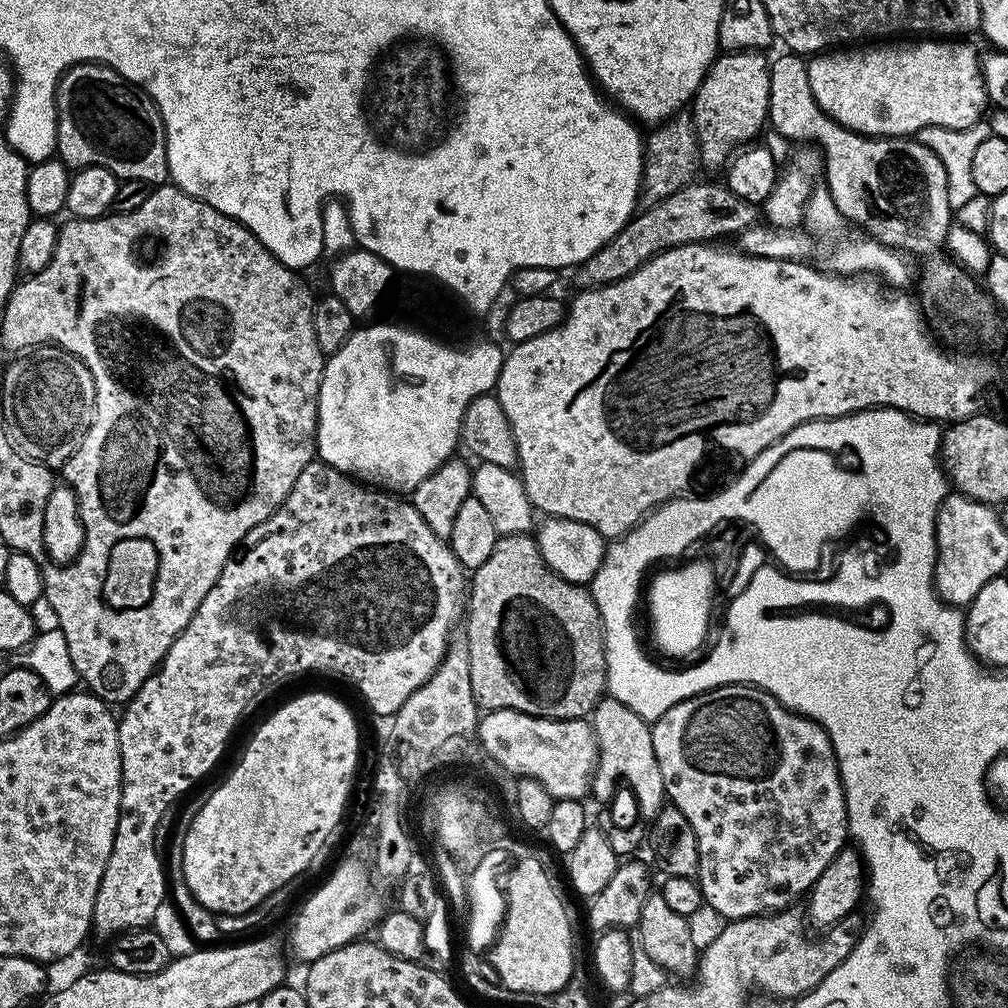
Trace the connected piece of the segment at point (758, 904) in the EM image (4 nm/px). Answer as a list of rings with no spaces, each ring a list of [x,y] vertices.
[[[723,684],[720,688],[711,688],[697,696],[678,702],[662,718],[651,725],[654,754],[658,758],[658,770],[662,770],[665,797],[682,814],[686,814],[686,822],[694,830],[697,838],[698,862],[700,863],[698,879],[704,895],[705,905],[713,908],[725,921],[741,920],[751,916],[762,916],[770,912],[778,912],[795,905],[796,899],[812,891],[814,882],[818,882],[818,874],[830,866],[830,862],[846,847],[848,835],[848,815],[846,814],[846,798],[844,787],[840,781],[840,771],[836,765],[836,755],[832,749],[830,738],[820,724],[808,716],[800,716],[791,712],[778,698],[774,698],[766,690],[756,688],[752,684]]]

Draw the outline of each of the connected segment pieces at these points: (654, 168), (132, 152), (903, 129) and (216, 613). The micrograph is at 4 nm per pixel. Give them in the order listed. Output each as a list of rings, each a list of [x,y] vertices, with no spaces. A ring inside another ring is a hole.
[[[680,111],[675,116],[669,117],[667,120],[658,124],[645,139],[644,162],[643,162],[643,178],[640,183],[640,196],[637,200],[637,207],[644,211],[653,208],[654,205],[660,204],[662,199],[670,197],[677,193],[683,186],[695,181],[697,170],[700,170],[699,163],[699,144],[697,142],[697,134],[694,130],[693,120],[687,111]]]
[[[85,62],[82,64],[74,64],[60,78],[60,85],[56,87],[56,150],[55,155],[68,165],[69,169],[79,170],[89,168],[90,166],[98,166],[110,170],[120,180],[145,180],[149,186],[159,186],[169,179],[168,175],[168,143],[166,142],[166,134],[164,133],[164,123],[160,117],[158,106],[148,97],[147,92],[142,88],[137,88],[128,80],[122,79],[113,68],[99,62]]]
[[[920,38],[917,44],[908,44],[903,48],[900,42],[876,42],[873,48],[868,46],[844,46],[839,50],[829,50],[813,55],[807,61],[808,77],[810,78],[810,90],[814,94],[814,102],[822,106],[824,113],[831,120],[837,122],[843,128],[849,128],[851,132],[860,132],[863,136],[877,138],[912,138],[924,128],[949,128],[950,130],[962,130],[974,126],[985,115],[984,107],[989,107],[988,92],[984,88],[984,74],[982,71],[981,53],[976,53],[976,48],[964,38]]]
[[[316,458],[316,459],[313,459],[313,461],[312,461],[312,463],[310,463],[310,464],[308,464],[308,465],[307,465],[307,466],[306,466],[306,470],[302,470],[302,474],[298,474],[298,482],[294,482],[294,486],[293,486],[293,487],[292,487],[292,489],[291,489],[291,490],[290,490],[290,494],[289,494],[289,495],[288,495],[288,496],[287,496],[287,498],[285,498],[285,500],[284,500],[284,501],[283,501],[283,502],[282,502],[282,506],[278,506],[278,510],[277,510],[277,511],[276,511],[276,512],[275,512],[275,513],[274,513],[274,514],[270,514],[270,518],[266,518],[266,522],[262,522],[262,523],[261,523],[261,524],[259,524],[259,525],[258,525],[258,526],[254,526],[254,530],[250,530],[250,534],[246,534],[246,538],[245,538],[245,539],[244,539],[244,543],[243,543],[243,544],[241,544],[241,545],[240,545],[240,547],[239,547],[239,548],[237,548],[237,549],[236,549],[236,551],[235,551],[235,552],[233,552],[233,553],[232,553],[232,557],[231,557],[231,558],[229,558],[229,559],[228,559],[228,561],[227,561],[227,562],[226,562],[226,566],[222,566],[222,574],[218,574],[218,582],[214,582],[214,586],[210,586],[210,594],[206,594],[206,598],[202,598],[202,606],[198,606],[198,610],[194,610],[194,618],[190,618],[190,622],[189,622],[189,623],[188,623],[188,625],[187,625],[187,626],[186,626],[186,630],[182,630],[182,634],[178,634],[178,638],[174,638],[174,642],[173,642],[173,643],[172,643],[172,645],[171,645],[171,646],[170,646],[170,650],[169,650],[169,651],[168,651],[168,653],[166,653],[166,655],[164,655],[164,660],[163,660],[163,662],[162,662],[162,663],[160,663],[160,666],[159,666],[159,668],[157,668],[157,669],[156,669],[156,671],[155,671],[155,672],[153,672],[153,673],[152,673],[152,676],[151,676],[151,677],[150,677],[150,678],[146,678],[146,682],[142,682],[142,686],[141,686],[141,687],[140,687],[140,689],[139,689],[139,690],[138,690],[138,694],[134,694],[134,698],[133,698],[133,699],[132,699],[132,700],[130,700],[130,701],[128,701],[128,703],[127,703],[127,704],[125,704],[125,705],[123,705],[123,708],[122,708],[122,711],[121,711],[121,712],[124,712],[124,713],[122,713],[122,714],[121,714],[121,713],[119,713],[119,716],[118,716],[118,746],[119,746],[119,747],[120,747],[120,753],[121,753],[121,754],[122,754],[122,778],[123,778],[123,779],[124,779],[124,780],[123,780],[123,782],[121,782],[121,783],[120,783],[120,813],[119,813],[119,814],[118,814],[118,830],[117,830],[117,831],[116,831],[116,833],[115,833],[115,834],[114,834],[114,846],[113,846],[113,847],[112,847],[112,849],[111,849],[111,850],[110,850],[110,858],[106,858],[106,870],[102,870],[102,882],[101,882],[101,883],[100,883],[100,885],[99,885],[99,886],[98,886],[98,898],[94,898],[94,914],[93,914],[93,915],[92,915],[92,932],[93,932],[93,933],[95,933],[95,935],[97,935],[97,934],[98,934],[98,935],[100,935],[100,936],[108,936],[108,937],[107,937],[107,938],[115,938],[115,937],[117,937],[117,936],[119,936],[119,935],[120,935],[120,933],[121,933],[121,932],[130,932],[130,931],[132,931],[132,929],[133,929],[133,928],[147,928],[147,927],[149,927],[149,925],[151,925],[151,924],[152,924],[152,923],[153,923],[153,921],[152,921],[152,919],[154,919],[154,918],[155,918],[155,916],[156,916],[156,911],[158,911],[158,910],[159,910],[159,908],[160,908],[160,907],[162,907],[162,906],[163,906],[163,904],[164,904],[164,900],[165,900],[165,904],[166,904],[166,897],[167,897],[167,896],[168,896],[168,895],[169,895],[169,892],[170,892],[170,889],[169,889],[169,887],[168,887],[168,881],[167,881],[167,879],[166,879],[166,864],[165,864],[165,861],[164,861],[164,860],[163,860],[163,859],[162,859],[162,853],[161,853],[161,852],[160,852],[160,851],[158,851],[158,850],[157,850],[157,848],[156,848],[156,830],[157,830],[157,828],[159,828],[159,827],[161,827],[161,824],[162,824],[162,820],[160,820],[160,815],[162,815],[162,814],[163,814],[163,812],[164,812],[164,811],[166,811],[166,810],[167,810],[167,808],[168,808],[168,807],[170,807],[170,806],[171,806],[171,804],[172,804],[172,803],[174,803],[174,802],[175,802],[175,800],[176,800],[176,799],[178,799],[178,800],[177,800],[177,801],[179,801],[179,800],[180,800],[180,799],[181,799],[181,797],[183,797],[183,796],[184,796],[184,795],[185,795],[185,794],[188,794],[188,793],[191,793],[191,792],[192,792],[192,791],[193,791],[193,789],[192,789],[192,790],[191,790],[191,788],[192,788],[192,787],[194,787],[194,786],[195,786],[195,784],[196,784],[196,783],[198,783],[198,782],[199,782],[199,780],[200,780],[200,779],[202,779],[202,778],[203,778],[203,776],[204,776],[204,775],[206,775],[206,774],[207,774],[207,772],[208,772],[208,771],[210,771],[210,770],[211,770],[211,768],[212,768],[212,767],[214,767],[214,766],[215,766],[215,764],[216,764],[216,763],[218,763],[218,762],[219,762],[219,760],[220,760],[220,755],[222,755],[222,754],[223,754],[223,752],[224,752],[224,743],[226,743],[226,742],[227,742],[227,740],[228,740],[228,739],[230,739],[230,738],[231,738],[231,736],[232,736],[232,731],[234,731],[234,730],[235,730],[235,728],[236,728],[236,723],[238,723],[238,722],[239,722],[239,720],[240,720],[240,719],[242,719],[242,718],[243,718],[243,716],[244,716],[244,715],[246,715],[246,714],[247,714],[247,712],[248,712],[248,711],[250,711],[250,710],[251,710],[251,708],[256,708],[256,707],[258,707],[258,706],[259,706],[259,704],[260,704],[260,703],[262,703],[262,702],[263,702],[263,700],[264,700],[264,699],[266,699],[266,698],[267,698],[267,696],[268,696],[268,695],[270,695],[270,694],[271,694],[271,692],[272,692],[272,691],[274,691],[274,690],[275,690],[275,688],[276,688],[276,687],[278,687],[278,686],[279,686],[279,684],[284,684],[284,683],[286,683],[286,682],[287,682],[287,680],[288,680],[288,679],[290,679],[290,678],[291,678],[291,676],[300,676],[300,675],[302,675],[302,674],[303,674],[303,672],[333,672],[333,674],[334,674],[334,675],[336,675],[336,676],[345,676],[345,678],[346,678],[346,679],[348,679],[348,680],[349,680],[349,682],[350,682],[350,683],[352,683],[352,684],[353,684],[353,686],[354,686],[354,687],[356,687],[356,688],[357,688],[357,690],[358,690],[358,691],[360,691],[360,692],[361,692],[361,694],[362,694],[362,695],[364,695],[364,700],[365,700],[365,702],[366,702],[366,703],[368,703],[368,704],[369,704],[369,706],[370,706],[370,707],[372,707],[372,708],[373,708],[373,710],[374,710],[374,711],[376,711],[376,712],[377,712],[377,714],[378,714],[378,715],[380,715],[380,716],[386,716],[386,718],[388,718],[388,717],[391,717],[391,716],[392,716],[392,715],[393,715],[393,714],[395,714],[395,713],[397,713],[397,712],[399,712],[399,711],[400,711],[400,707],[401,707],[401,706],[402,706],[402,702],[406,702],[406,698],[410,698],[410,694],[414,694],[414,690],[418,690],[418,686],[422,686],[422,685],[423,685],[423,684],[424,684],[424,683],[426,683],[426,682],[427,682],[427,681],[428,681],[428,679],[430,679],[430,677],[431,677],[431,676],[432,676],[432,675],[433,675],[433,674],[434,674],[434,670],[435,670],[435,669],[436,669],[436,667],[437,667],[437,666],[439,666],[439,665],[440,665],[440,663],[441,663],[441,662],[442,662],[442,658],[443,658],[443,657],[444,657],[444,651],[445,651],[445,650],[447,650],[447,649],[448,649],[448,641],[449,641],[449,639],[450,639],[450,637],[451,637],[451,636],[452,636],[452,635],[453,635],[453,632],[454,632],[454,629],[452,629],[452,627],[454,627],[454,626],[455,626],[455,624],[456,624],[456,619],[458,619],[458,618],[459,618],[459,616],[460,616],[460,619],[461,619],[461,616],[462,616],[462,609],[463,609],[463,608],[464,608],[464,607],[465,607],[465,604],[466,604],[466,569],[465,569],[465,568],[464,568],[464,567],[463,567],[463,566],[462,566],[462,565],[460,565],[460,563],[459,563],[459,562],[458,562],[458,558],[457,558],[457,557],[456,557],[456,556],[455,556],[455,555],[454,555],[454,554],[453,554],[453,552],[452,552],[452,546],[451,546],[451,544],[449,544],[449,543],[447,543],[447,542],[445,542],[445,541],[442,541],[442,540],[440,540],[440,539],[439,539],[439,538],[438,538],[438,534],[434,534],[434,530],[430,530],[430,526],[426,526],[426,518],[422,518],[422,514],[418,514],[418,510],[414,510],[414,506],[413,506],[413,505],[412,505],[412,503],[411,503],[411,502],[409,502],[409,501],[408,501],[408,500],[407,500],[407,499],[404,499],[404,498],[401,498],[401,497],[400,497],[400,496],[399,496],[399,495],[396,495],[396,494],[389,494],[389,493],[387,493],[387,492],[385,492],[385,491],[383,491],[383,490],[377,490],[377,489],[376,489],[376,488],[375,488],[375,487],[372,487],[372,486],[365,486],[365,485],[364,485],[364,484],[363,484],[363,483],[361,483],[361,481],[360,481],[360,480],[359,480],[359,479],[356,479],[356,478],[353,478],[353,477],[350,477],[350,476],[345,476],[345,475],[344,475],[344,473],[342,473],[342,472],[340,472],[340,471],[338,471],[338,470],[337,470],[337,468],[335,468],[335,467],[334,467],[334,466],[330,466],[330,465],[329,465],[329,464],[325,464],[325,463],[324,463],[324,461],[323,461],[323,460],[321,460],[321,459],[319,459],[319,458]]]

